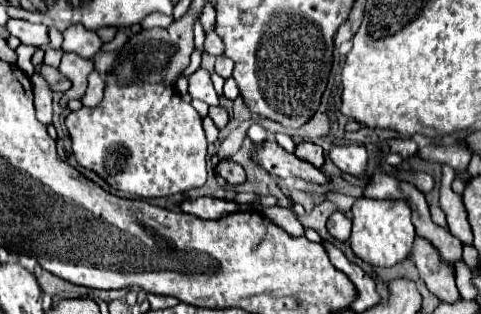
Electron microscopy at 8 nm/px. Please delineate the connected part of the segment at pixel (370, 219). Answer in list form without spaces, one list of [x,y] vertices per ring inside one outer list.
[[[359,198],[353,204],[353,232],[349,238],[351,250],[357,258],[373,266],[395,266],[405,260],[415,238],[415,230],[411,224],[409,206],[401,200],[373,200]]]

